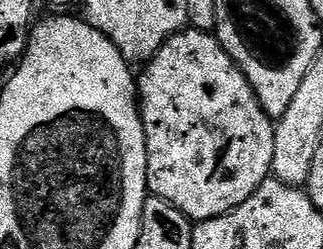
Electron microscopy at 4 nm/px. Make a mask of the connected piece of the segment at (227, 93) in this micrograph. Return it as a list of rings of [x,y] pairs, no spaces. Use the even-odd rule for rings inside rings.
[[[182,30],[176,32],[174,36],[155,53],[144,65],[143,71],[139,76],[139,107],[141,110],[141,121],[145,131],[145,141],[147,142],[147,189],[152,195],[163,198],[171,202],[171,206],[178,208],[187,219],[194,222],[219,218],[235,206],[243,206],[255,190],[267,179],[270,179],[273,171],[273,155],[275,154],[275,127],[274,117],[265,113],[255,90],[247,82],[247,78],[239,70],[237,63],[223,50],[223,46],[217,41],[216,35],[196,30]]]

